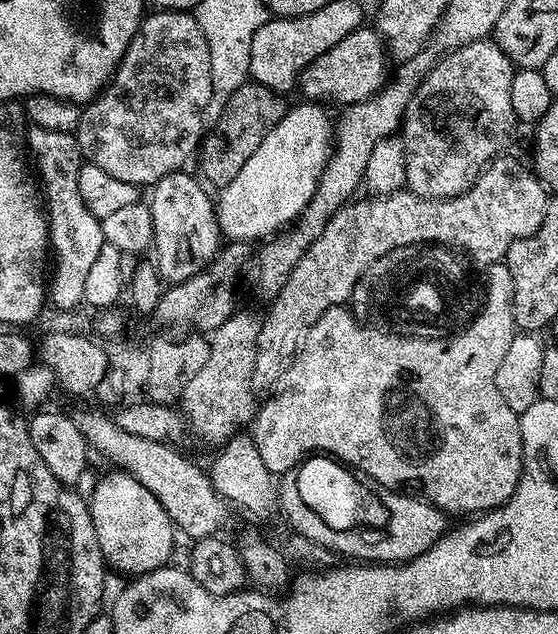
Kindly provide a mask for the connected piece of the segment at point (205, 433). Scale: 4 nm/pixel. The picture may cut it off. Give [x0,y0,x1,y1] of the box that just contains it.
[182,310,261,446]

